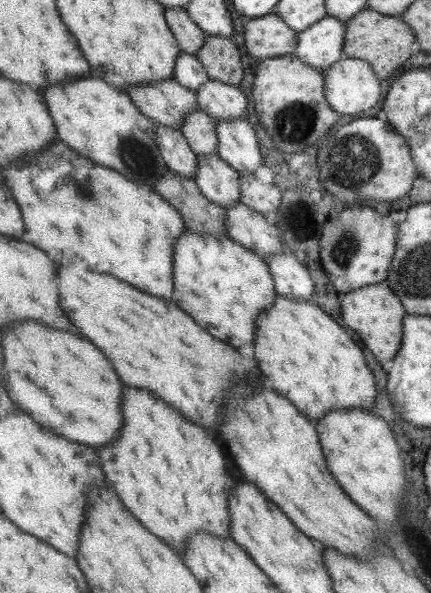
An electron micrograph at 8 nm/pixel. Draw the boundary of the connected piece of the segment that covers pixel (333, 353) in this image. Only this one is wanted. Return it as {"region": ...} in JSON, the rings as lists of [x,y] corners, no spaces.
{"region":[[[276,295],[273,304],[261,310],[255,318],[255,342],[253,342],[253,354],[257,360],[257,366],[267,382],[271,382],[271,388],[287,398],[301,414],[305,414],[311,422],[321,418],[321,414],[327,414],[329,410],[345,410],[345,408],[359,408],[369,412],[369,406],[375,400],[375,382],[365,366],[361,348],[353,342],[351,336],[345,330],[335,324],[329,314],[322,311],[311,301],[289,300]]]}

